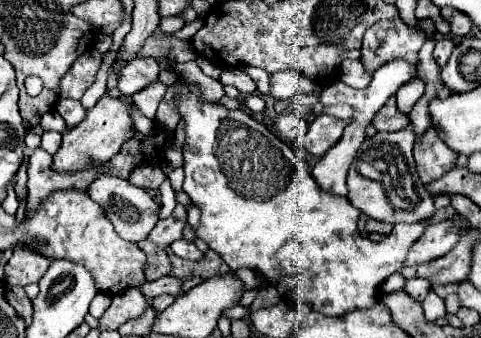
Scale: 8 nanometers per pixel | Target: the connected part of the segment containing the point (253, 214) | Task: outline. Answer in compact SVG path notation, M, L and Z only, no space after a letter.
M160 57L158 63L160 69L172 71L176 83L180 83L174 101L186 133L186 141L182 145L182 167L186 179L182 189L200 209L196 235L228 263L230 271L236 273L246 267L260 273L270 285L276 287L283 300L289 300L288 303L312 307L328 317L344 317L354 309L372 307L380 295L380 285L404 267L410 245L418 241L428 223L398 223L382 241L364 239L356 227L360 211L352 207L346 197L322 191L310 175L306 163L292 151L290 145L280 141L262 123L254 121L246 111L232 111L224 105L204 101L200 97L200 89L176 73L176 61L172 57Z

